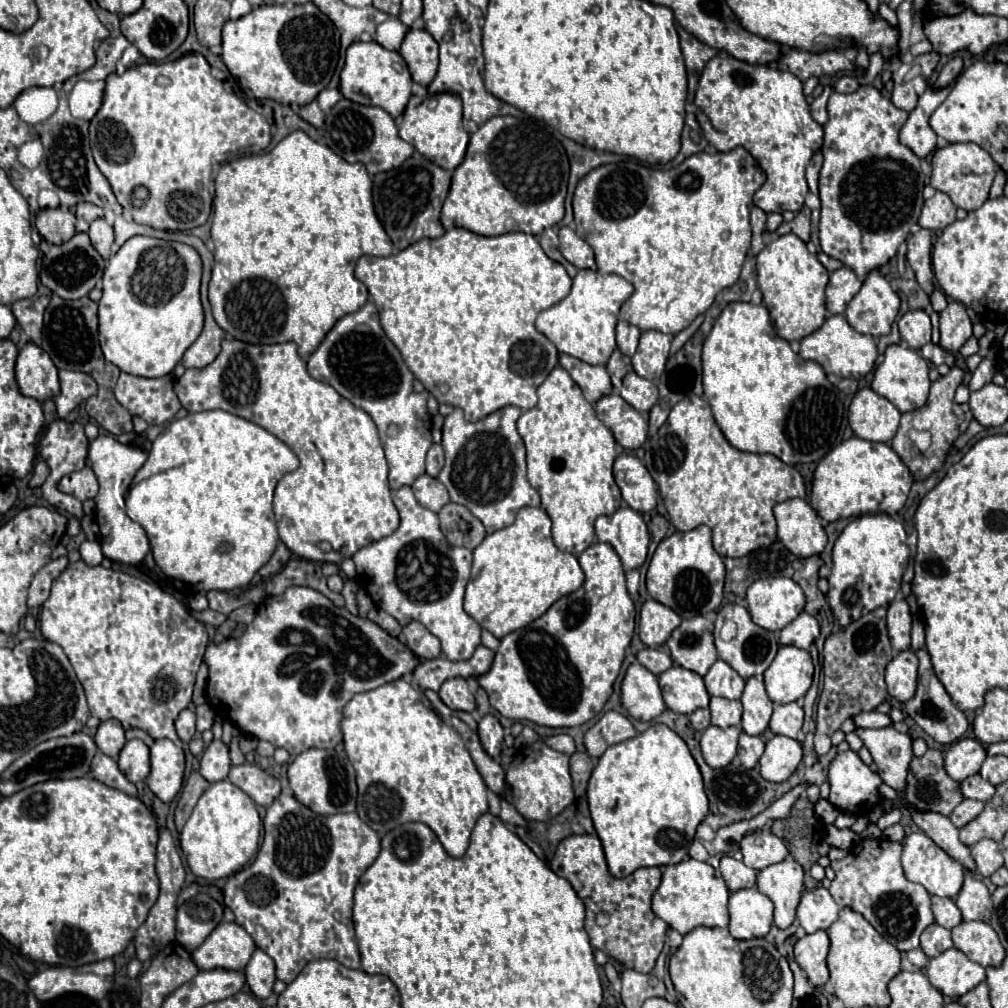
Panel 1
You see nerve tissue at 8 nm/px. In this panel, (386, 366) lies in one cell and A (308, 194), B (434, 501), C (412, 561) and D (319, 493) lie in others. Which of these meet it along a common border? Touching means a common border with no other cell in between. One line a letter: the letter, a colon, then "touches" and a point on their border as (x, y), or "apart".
A: touches (333, 326)
B: touches (417, 477)
C: touches (401, 487)
D: touches (361, 410)

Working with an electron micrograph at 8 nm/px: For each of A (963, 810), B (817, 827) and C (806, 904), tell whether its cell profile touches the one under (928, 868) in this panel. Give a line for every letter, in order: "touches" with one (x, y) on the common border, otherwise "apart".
A: apart
B: apart
C: apart

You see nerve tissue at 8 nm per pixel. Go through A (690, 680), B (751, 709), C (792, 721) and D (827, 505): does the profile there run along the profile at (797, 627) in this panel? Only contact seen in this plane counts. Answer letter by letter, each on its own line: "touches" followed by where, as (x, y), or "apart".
A: apart
B: apart
C: apart
D: apart

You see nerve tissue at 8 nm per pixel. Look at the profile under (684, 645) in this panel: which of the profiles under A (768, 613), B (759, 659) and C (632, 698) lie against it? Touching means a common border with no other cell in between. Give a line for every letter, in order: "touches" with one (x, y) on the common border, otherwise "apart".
A: apart
B: touches (717, 650)
C: apart

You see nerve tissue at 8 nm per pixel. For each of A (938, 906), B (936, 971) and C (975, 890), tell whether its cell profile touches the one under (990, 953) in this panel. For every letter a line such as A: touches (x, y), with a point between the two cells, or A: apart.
A: touches (957, 924)
B: touches (969, 958)
C: touches (975, 920)

